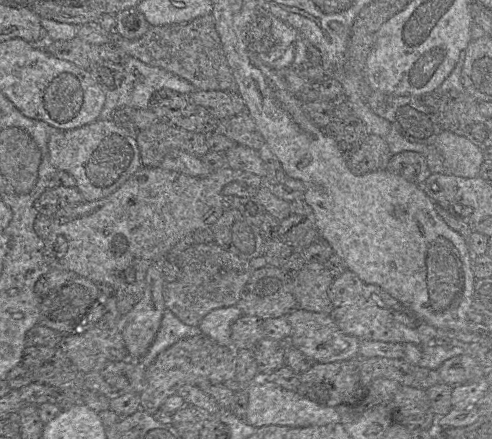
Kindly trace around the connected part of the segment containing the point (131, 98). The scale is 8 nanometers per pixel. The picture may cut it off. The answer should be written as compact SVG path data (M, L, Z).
M128 57L124 70L121 84L105 93L105 104L98 119L111 120L112 113L121 107L149 109L151 97L161 89L170 89L184 96L196 90L185 79L164 69L149 66L134 57Z

